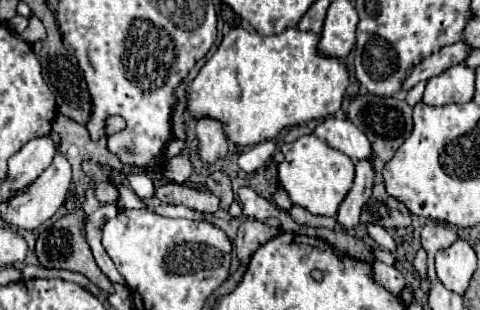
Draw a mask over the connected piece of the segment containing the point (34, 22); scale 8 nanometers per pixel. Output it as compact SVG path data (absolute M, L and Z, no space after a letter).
M30 16L30 22L28 22L26 30L20 34L20 38L22 38L26 44L34 44L34 42L46 38L46 28L42 26L42 22L40 22L38 18Z

